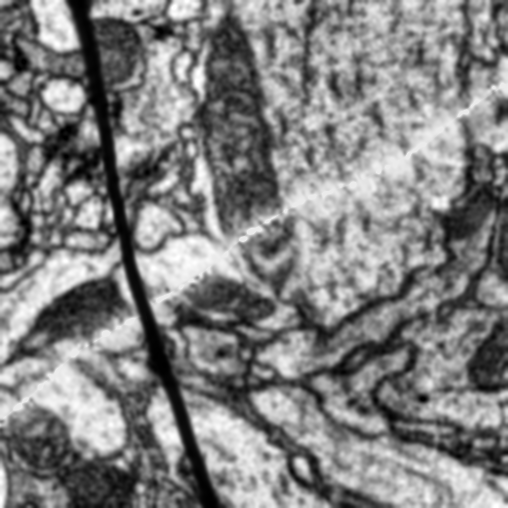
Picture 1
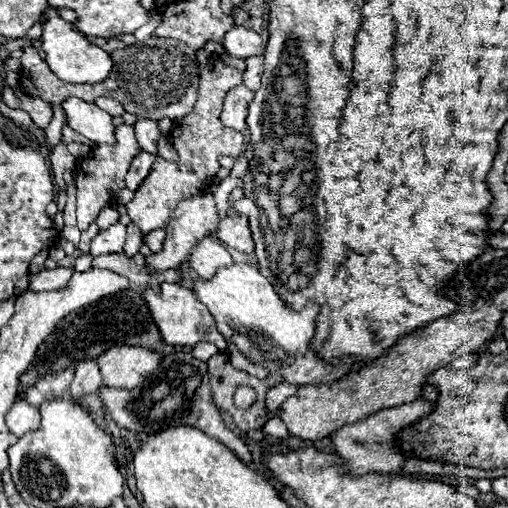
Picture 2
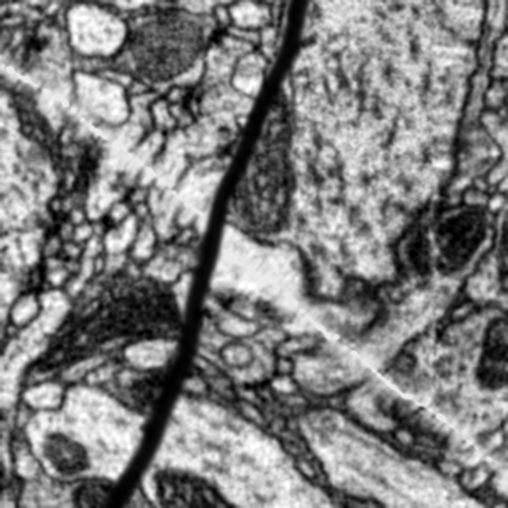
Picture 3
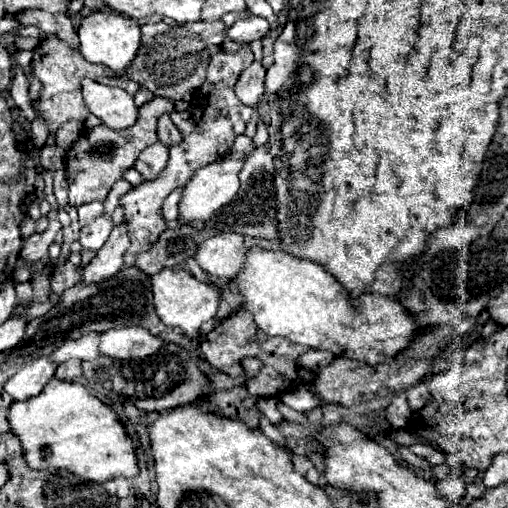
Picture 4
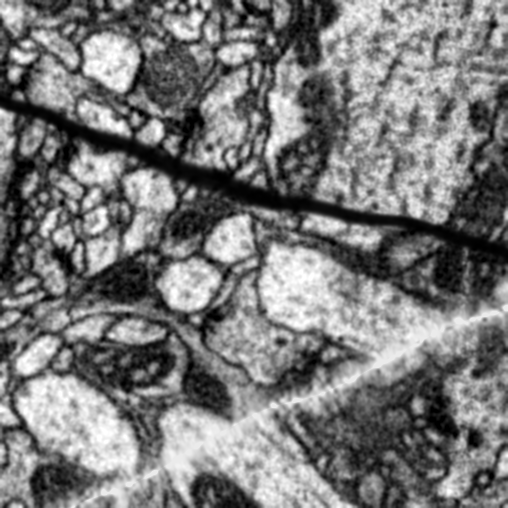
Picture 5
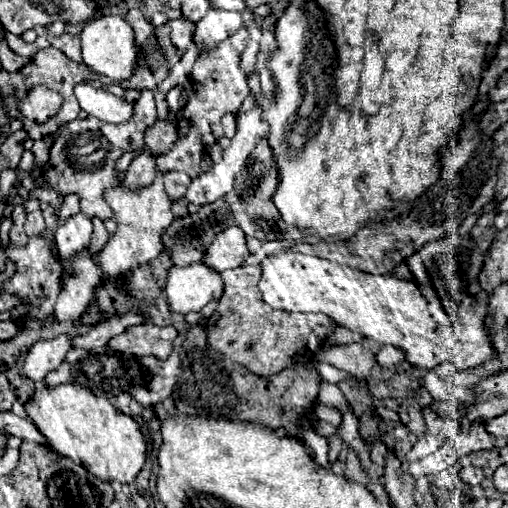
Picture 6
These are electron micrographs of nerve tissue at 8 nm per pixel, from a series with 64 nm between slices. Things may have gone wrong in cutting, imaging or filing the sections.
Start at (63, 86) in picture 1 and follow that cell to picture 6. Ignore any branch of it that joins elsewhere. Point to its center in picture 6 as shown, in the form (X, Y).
(98, 102)

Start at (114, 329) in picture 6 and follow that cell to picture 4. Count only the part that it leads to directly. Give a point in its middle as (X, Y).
(88, 348)

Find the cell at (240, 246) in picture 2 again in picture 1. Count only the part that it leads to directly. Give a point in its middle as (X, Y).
(180, 192)

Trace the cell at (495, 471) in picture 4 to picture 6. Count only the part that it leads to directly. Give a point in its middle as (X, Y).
(504, 426)

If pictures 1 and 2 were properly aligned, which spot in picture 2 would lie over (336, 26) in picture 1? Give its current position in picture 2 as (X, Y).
(398, 70)

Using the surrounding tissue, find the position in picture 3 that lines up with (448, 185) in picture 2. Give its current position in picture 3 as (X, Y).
(423, 128)

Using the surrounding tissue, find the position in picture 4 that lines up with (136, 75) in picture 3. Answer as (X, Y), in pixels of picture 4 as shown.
(143, 83)

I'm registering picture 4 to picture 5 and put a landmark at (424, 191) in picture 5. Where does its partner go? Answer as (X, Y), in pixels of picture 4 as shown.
(428, 171)

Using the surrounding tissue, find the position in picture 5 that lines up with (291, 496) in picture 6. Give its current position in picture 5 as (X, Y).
(284, 493)

